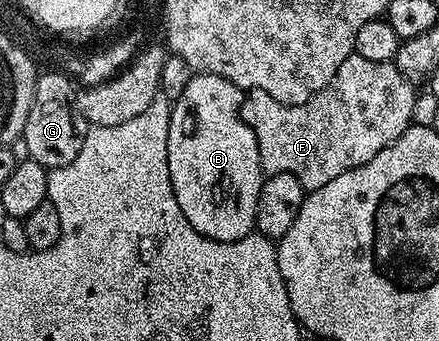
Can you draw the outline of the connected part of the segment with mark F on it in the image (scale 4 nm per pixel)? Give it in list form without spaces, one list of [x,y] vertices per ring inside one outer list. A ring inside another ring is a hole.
[[[352,54],[339,65],[341,79],[349,79],[349,91],[353,91],[353,103],[357,103],[357,95],[361,95],[361,123],[353,127],[353,123],[345,123],[345,107],[308,107],[305,103],[287,105],[275,101],[271,93],[263,93],[263,89],[248,92],[241,100],[241,116],[243,121],[255,133],[257,152],[261,162],[262,172],[266,176],[275,173],[291,173],[299,185],[303,185],[306,192],[319,189],[319,185],[327,185],[339,173],[347,173],[347,169],[355,169],[363,165],[361,159],[371,161],[375,153],[387,149],[414,122],[413,119],[413,91],[414,84],[407,82],[403,73],[399,73],[396,62],[367,61],[367,57]],[[353,131],[361,131],[361,151],[345,151],[349,143],[353,143]]]

